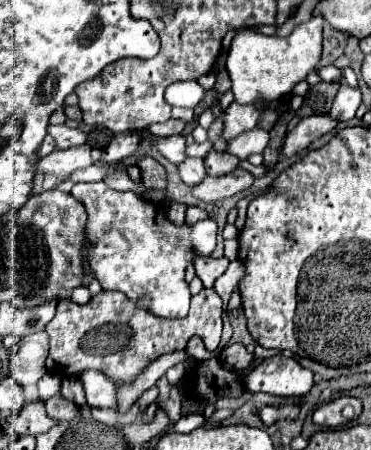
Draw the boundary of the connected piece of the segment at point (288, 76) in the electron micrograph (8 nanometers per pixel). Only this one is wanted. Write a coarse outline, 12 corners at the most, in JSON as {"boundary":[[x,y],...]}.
{"boundary":[[322,17],[290,37],[240,31],[226,69],[238,103],[272,103],[316,69]]}

